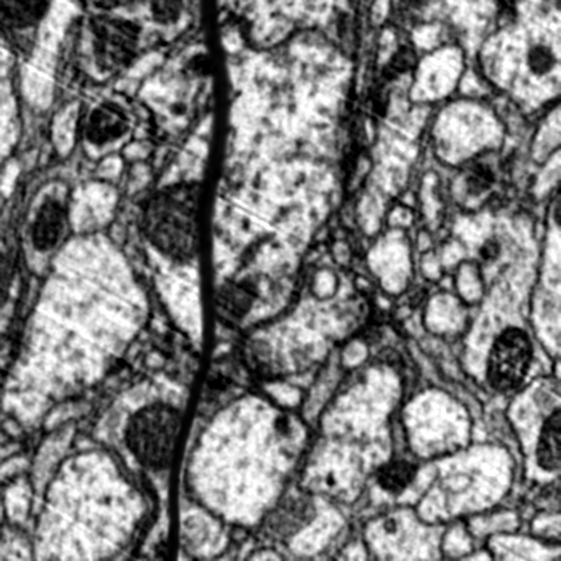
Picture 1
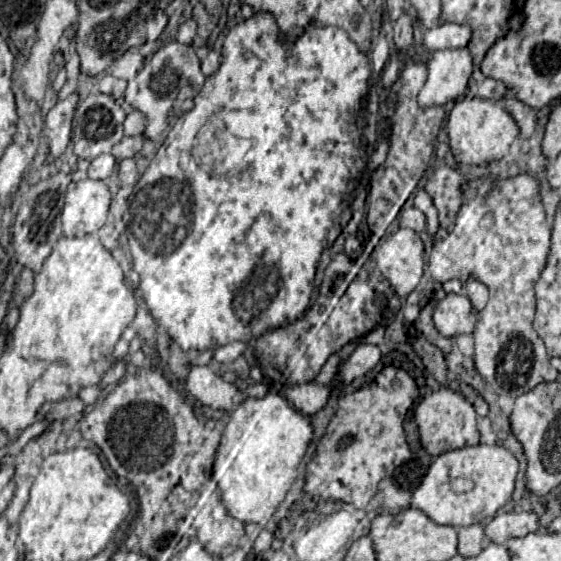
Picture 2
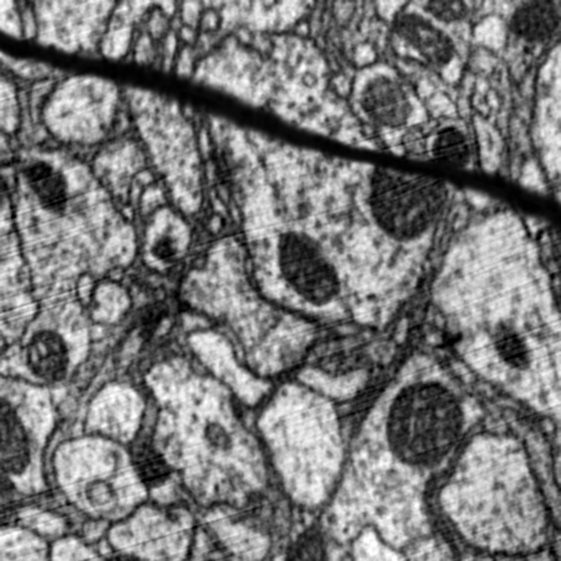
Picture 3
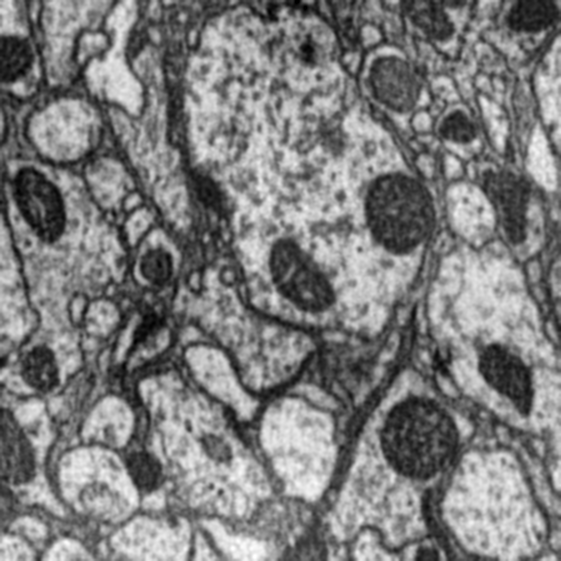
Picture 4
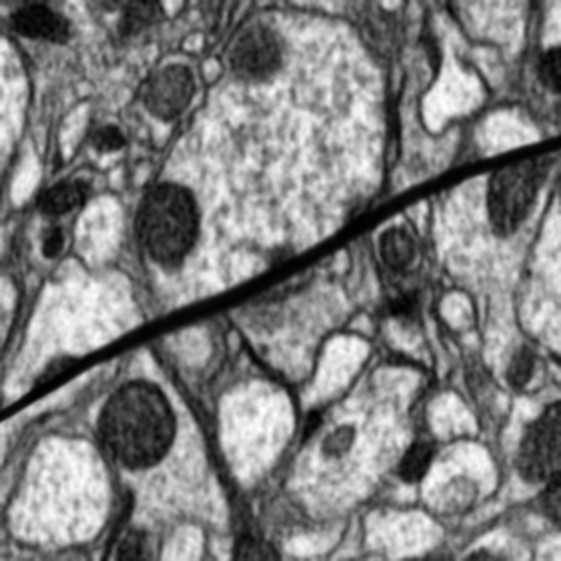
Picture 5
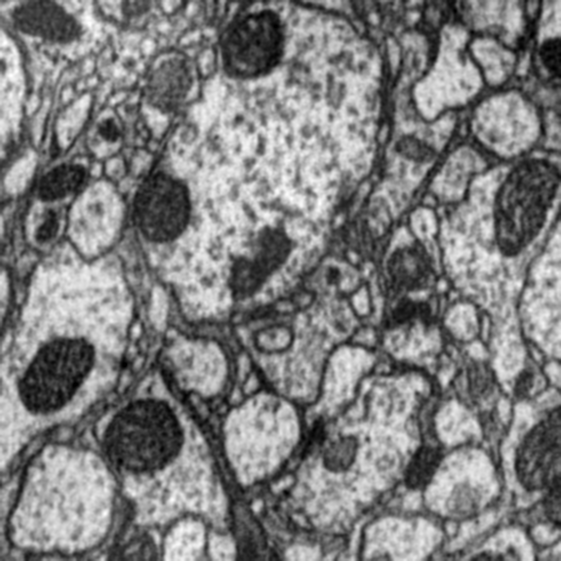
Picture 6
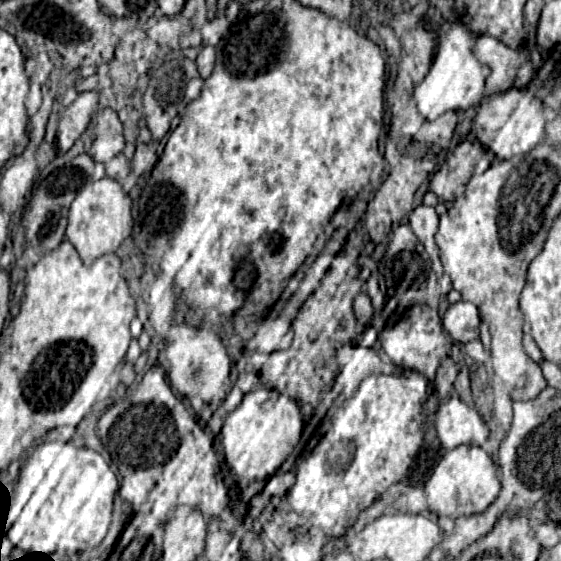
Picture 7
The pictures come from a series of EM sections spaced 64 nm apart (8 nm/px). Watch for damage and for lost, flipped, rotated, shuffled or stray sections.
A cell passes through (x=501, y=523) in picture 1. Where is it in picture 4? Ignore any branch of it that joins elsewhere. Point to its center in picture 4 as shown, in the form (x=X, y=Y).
(x=31, y=527)

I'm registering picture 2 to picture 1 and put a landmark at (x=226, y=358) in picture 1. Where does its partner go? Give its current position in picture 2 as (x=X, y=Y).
(x=243, y=359)

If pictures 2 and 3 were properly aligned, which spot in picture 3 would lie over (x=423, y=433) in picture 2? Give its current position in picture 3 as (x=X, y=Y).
(x=141, y=424)

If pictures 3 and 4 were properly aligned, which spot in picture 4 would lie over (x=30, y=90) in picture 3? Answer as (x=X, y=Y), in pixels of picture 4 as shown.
(x=22, y=111)

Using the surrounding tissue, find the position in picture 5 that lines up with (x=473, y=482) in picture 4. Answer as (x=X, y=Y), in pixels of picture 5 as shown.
(x=82, y=472)

